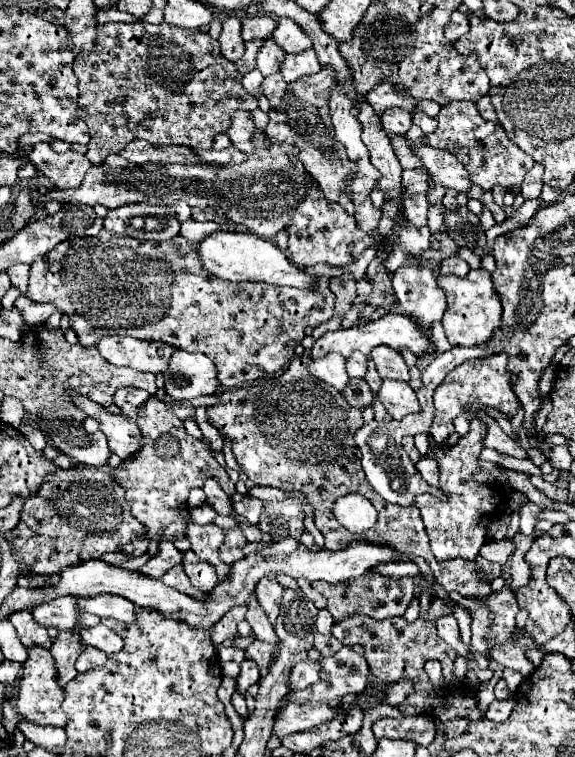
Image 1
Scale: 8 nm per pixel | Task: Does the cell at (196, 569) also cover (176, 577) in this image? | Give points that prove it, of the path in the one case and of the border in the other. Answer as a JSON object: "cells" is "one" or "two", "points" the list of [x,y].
{"cells":"two","points":[[182,563],[192,586],[202,592],[211,593]]}

